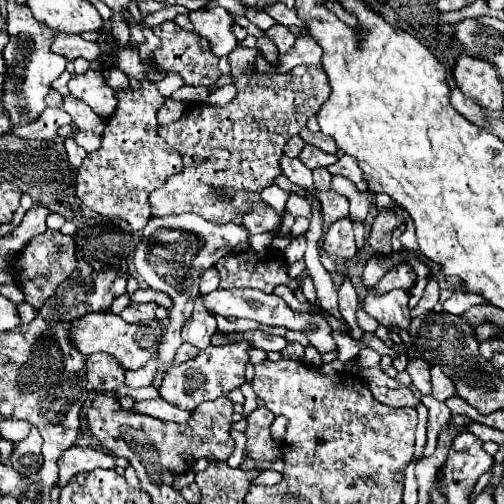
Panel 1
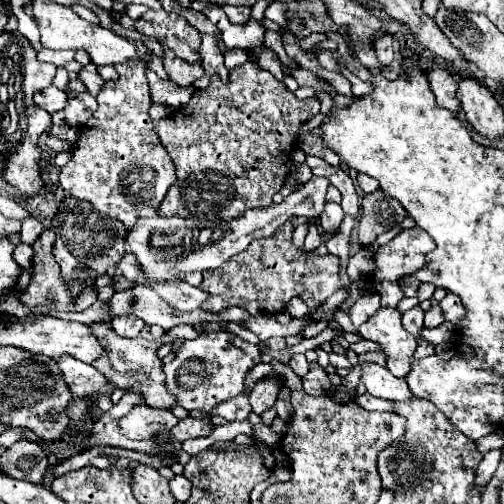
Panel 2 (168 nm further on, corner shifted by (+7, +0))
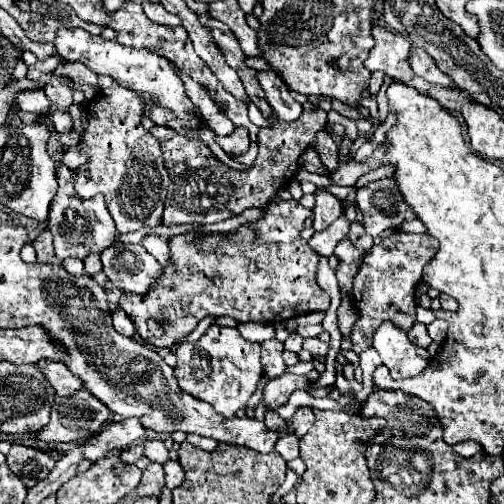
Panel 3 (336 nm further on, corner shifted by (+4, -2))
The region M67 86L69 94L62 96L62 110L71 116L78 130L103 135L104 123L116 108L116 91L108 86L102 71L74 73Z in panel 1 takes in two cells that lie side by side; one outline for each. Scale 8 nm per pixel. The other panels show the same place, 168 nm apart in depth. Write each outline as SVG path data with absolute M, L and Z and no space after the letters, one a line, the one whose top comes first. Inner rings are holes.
M87 70L84 74L73 74L68 84L69 95L78 98L93 109L100 118L107 119L116 108L116 91L108 86L102 71Z
M65 94L62 98L62 110L65 110L71 116L74 126L78 130L91 131L99 136L103 135L106 119L100 118L91 107L84 105L78 98L69 94Z

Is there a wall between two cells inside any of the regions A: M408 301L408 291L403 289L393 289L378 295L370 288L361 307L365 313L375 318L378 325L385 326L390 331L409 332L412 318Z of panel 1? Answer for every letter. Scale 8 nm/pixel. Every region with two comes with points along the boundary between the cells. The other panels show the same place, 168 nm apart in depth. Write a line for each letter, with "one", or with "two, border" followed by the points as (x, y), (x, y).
A: one

